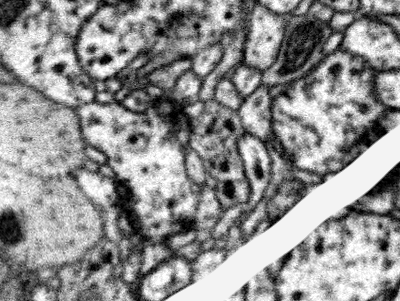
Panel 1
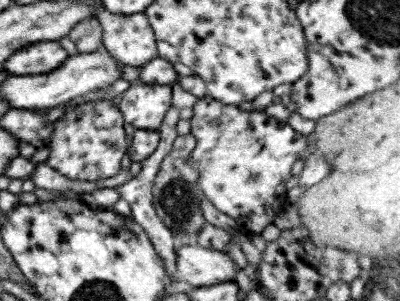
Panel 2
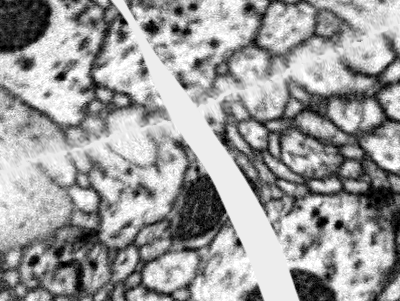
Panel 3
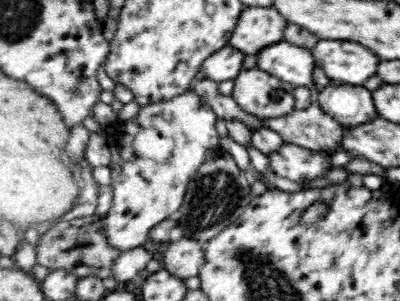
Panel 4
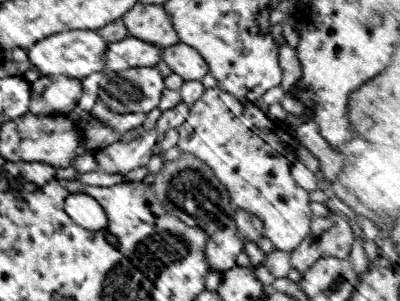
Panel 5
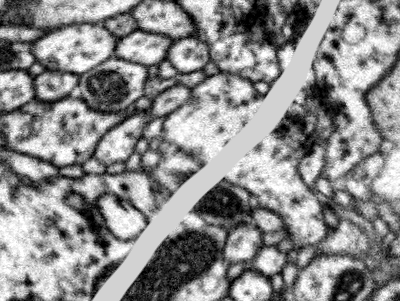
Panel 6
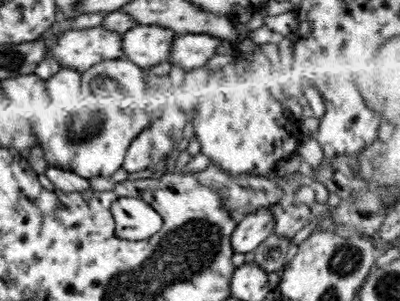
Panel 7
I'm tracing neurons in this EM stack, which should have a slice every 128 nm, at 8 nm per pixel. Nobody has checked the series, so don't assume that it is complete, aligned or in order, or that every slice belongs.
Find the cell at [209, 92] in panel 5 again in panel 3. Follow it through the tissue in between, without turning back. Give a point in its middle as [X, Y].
[142, 167]

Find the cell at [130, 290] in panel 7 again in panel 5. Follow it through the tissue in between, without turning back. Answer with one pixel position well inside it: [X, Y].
[135, 277]

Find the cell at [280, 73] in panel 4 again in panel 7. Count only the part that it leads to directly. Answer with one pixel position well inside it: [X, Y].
[145, 45]

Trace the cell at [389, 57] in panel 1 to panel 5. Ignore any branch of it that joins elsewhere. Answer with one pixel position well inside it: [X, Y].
[77, 54]

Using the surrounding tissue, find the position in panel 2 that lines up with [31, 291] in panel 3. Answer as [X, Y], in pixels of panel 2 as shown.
[344, 281]

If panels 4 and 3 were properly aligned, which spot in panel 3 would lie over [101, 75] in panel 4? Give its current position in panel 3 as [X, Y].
[96, 78]

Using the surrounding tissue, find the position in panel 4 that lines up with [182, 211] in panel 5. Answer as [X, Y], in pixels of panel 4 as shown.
[212, 215]

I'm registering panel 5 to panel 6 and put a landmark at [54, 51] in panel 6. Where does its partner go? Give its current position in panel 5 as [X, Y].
[61, 54]

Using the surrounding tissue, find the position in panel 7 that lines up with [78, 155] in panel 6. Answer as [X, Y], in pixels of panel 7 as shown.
[94, 161]

